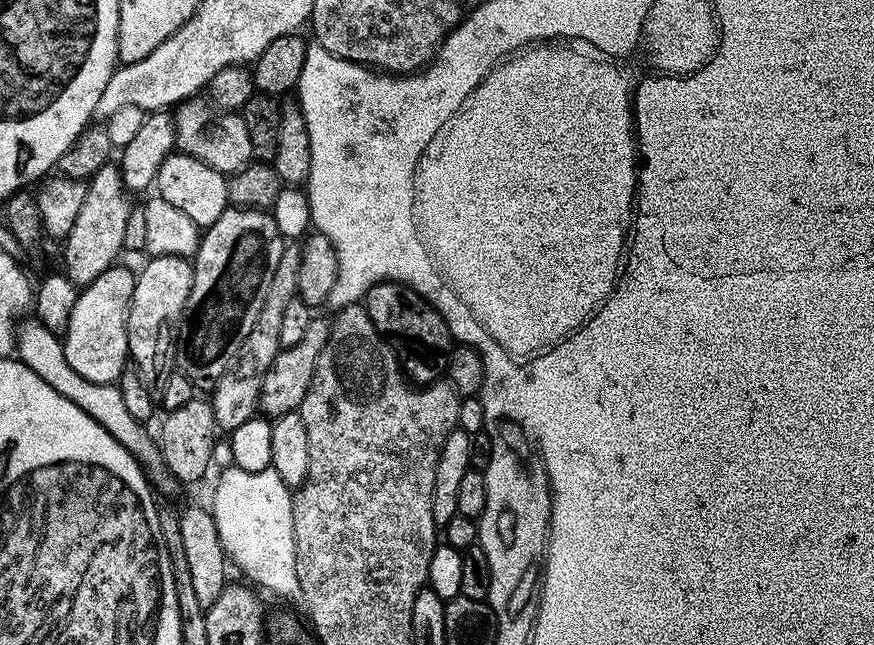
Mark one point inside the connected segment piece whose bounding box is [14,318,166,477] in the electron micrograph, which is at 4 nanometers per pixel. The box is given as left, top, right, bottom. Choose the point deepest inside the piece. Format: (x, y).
(40, 350)

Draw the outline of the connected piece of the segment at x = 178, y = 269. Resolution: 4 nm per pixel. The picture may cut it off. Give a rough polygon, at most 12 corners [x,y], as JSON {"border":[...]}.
{"border":[[155,256],[136,276],[129,357],[158,396],[176,368],[191,261]]}

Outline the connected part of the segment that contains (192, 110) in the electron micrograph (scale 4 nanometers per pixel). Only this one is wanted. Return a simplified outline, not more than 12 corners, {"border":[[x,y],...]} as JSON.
{"border":[[189,97],[176,148],[218,172],[254,160],[243,115]]}

